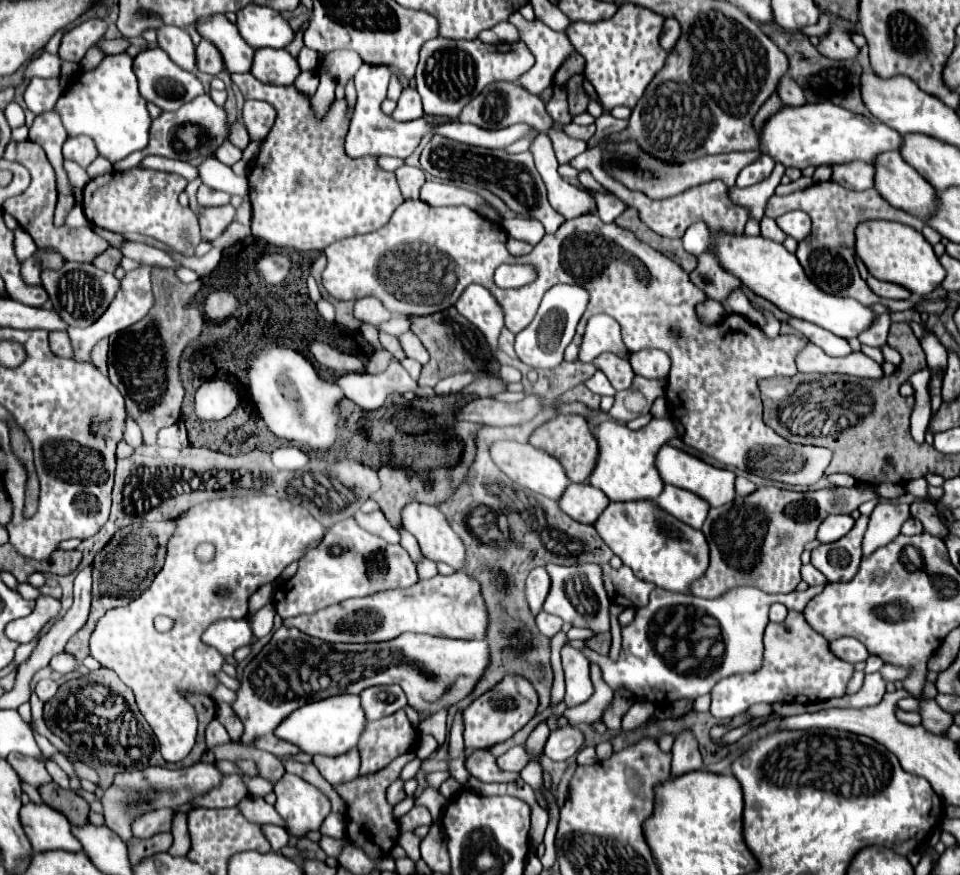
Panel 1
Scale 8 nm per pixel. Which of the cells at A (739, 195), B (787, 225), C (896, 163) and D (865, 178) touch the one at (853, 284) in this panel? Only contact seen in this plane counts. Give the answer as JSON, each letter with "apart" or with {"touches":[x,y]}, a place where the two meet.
{"A":{"touches":[766,204]},"B":{"touches":[806,214]},"C":{"touches":[897,206]},"D":{"touches":[849,188]}}

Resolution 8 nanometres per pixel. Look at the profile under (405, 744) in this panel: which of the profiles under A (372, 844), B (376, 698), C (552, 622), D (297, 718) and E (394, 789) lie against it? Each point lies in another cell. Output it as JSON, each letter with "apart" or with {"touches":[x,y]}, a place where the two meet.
{"A":{"touches":[387,764]},"B":{"touches":[386,716]},"C":"apart","D":{"touches":[359,734]},"E":"apart"}

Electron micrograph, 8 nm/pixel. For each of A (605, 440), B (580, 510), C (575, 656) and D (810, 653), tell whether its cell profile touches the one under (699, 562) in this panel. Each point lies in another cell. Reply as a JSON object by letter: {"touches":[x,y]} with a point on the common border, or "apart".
{"A":{"touches":[632,500]},"B":{"touches":[601,512]},"C":{"touches":[671,590]},"D":"apart"}

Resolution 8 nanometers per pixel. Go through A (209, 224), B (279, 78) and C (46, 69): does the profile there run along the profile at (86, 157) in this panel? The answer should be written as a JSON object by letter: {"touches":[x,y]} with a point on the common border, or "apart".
{"A":"apart","B":"apart","C":"apart"}

